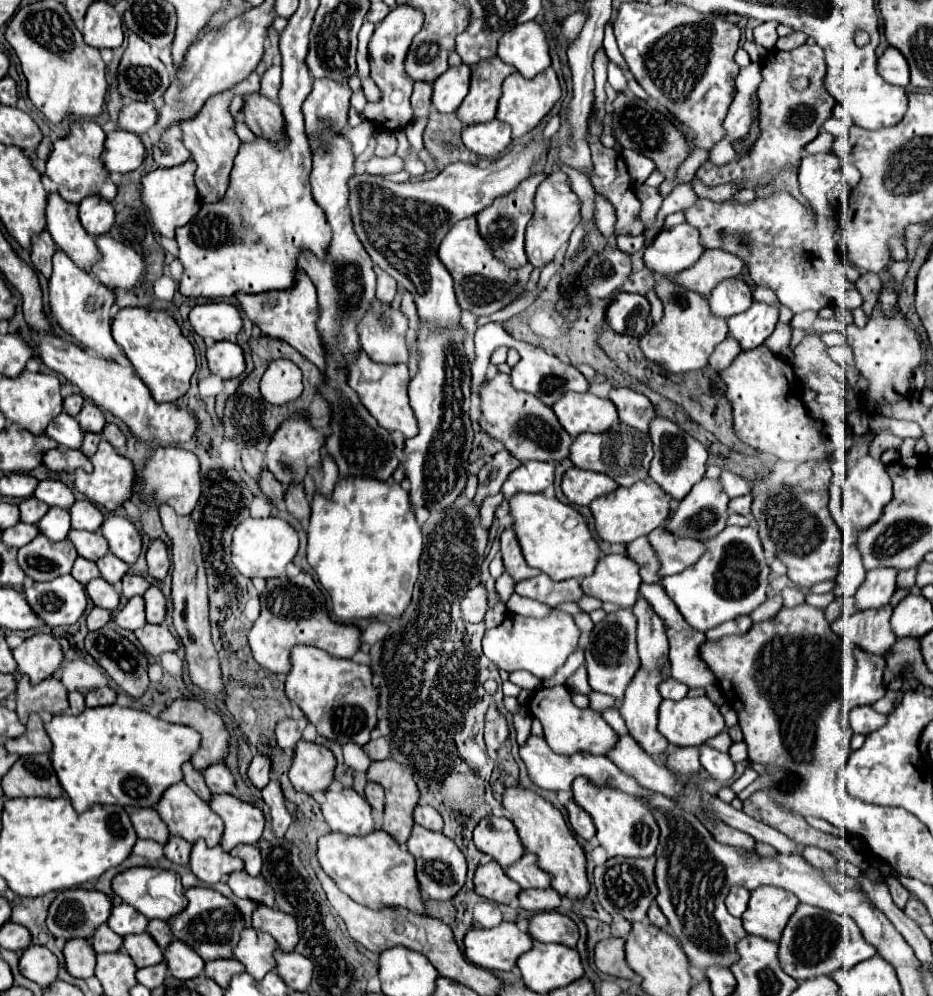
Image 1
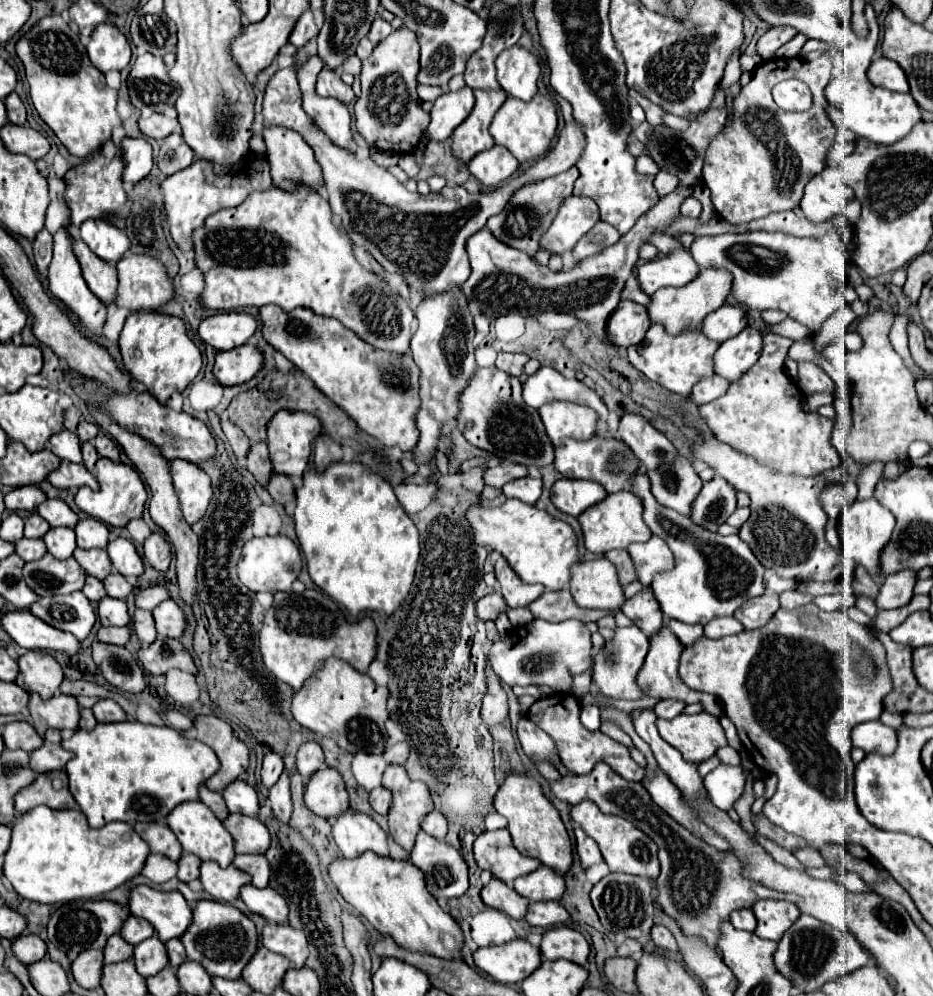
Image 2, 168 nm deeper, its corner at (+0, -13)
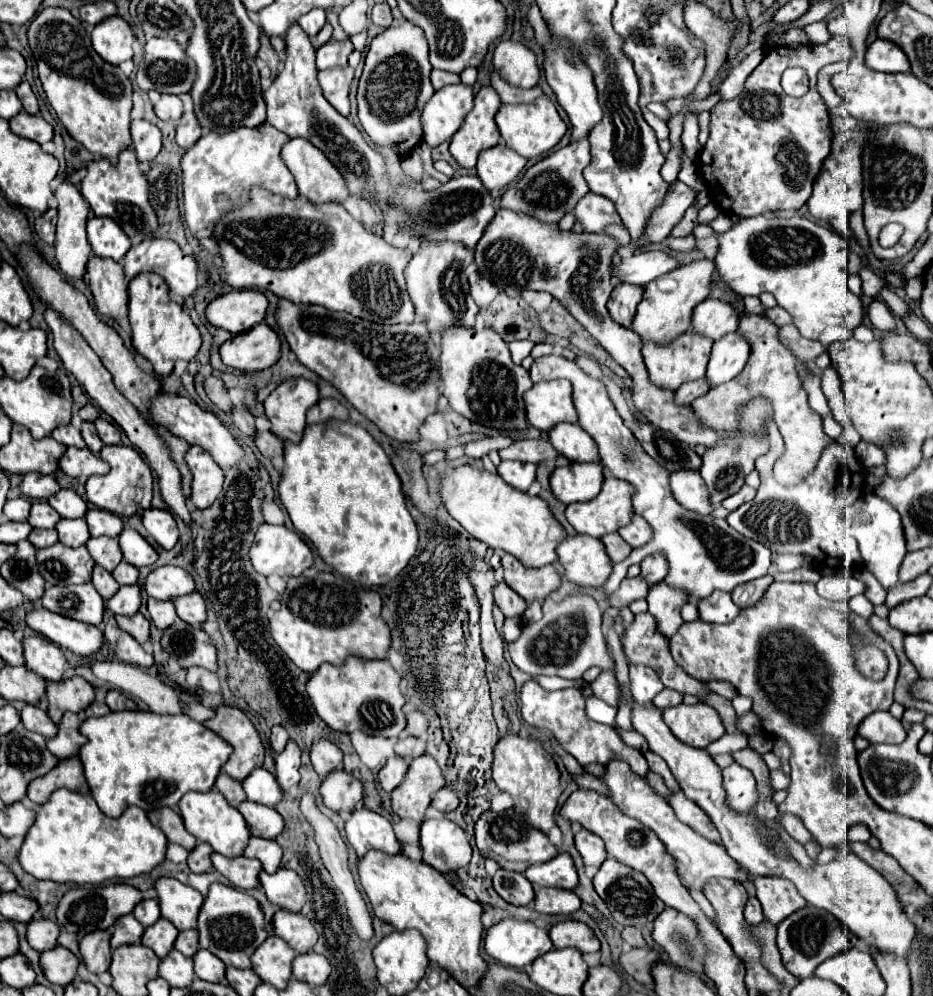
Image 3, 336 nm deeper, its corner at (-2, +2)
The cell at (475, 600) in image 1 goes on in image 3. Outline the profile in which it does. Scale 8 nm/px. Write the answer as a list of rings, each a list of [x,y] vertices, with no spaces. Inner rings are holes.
[[[499,582],[495,586],[493,594],[495,594],[495,604],[505,614],[505,618],[519,618],[519,616],[523,616],[525,608],[527,608],[525,600],[521,600],[521,596],[517,596],[517,592],[513,592],[505,582]]]

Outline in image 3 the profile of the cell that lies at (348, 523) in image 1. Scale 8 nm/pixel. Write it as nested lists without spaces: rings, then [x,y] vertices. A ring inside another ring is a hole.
[[[331,418],[327,422],[307,424],[303,440],[299,444],[283,442],[283,450],[279,498],[297,532],[303,534],[317,548],[319,556],[341,576],[367,588],[393,580],[417,550],[417,526],[407,510],[401,480],[381,444],[359,424]]]

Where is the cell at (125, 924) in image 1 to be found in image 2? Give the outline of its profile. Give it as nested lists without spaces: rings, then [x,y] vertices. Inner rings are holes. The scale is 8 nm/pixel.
[[[129,915],[129,919],[123,923],[119,935],[121,935],[127,943],[137,945],[137,943],[141,943],[141,941],[145,941],[145,939],[149,939],[149,937],[153,935],[153,927],[151,927],[147,921]]]

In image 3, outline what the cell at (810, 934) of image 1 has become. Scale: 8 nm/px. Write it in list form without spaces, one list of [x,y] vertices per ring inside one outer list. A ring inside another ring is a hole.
[[[805,906],[791,916],[787,916],[779,926],[777,926],[777,948],[781,952],[785,968],[797,976],[797,978],[807,978],[813,976],[813,970],[817,964],[823,960],[851,948],[853,944],[849,942],[843,924],[829,912],[815,908],[815,906]]]

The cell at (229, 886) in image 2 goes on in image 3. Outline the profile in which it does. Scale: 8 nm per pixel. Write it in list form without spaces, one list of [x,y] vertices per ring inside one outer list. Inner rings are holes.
[[[221,854],[211,856],[215,870],[219,870],[231,884],[235,884],[241,890],[251,890],[259,886],[259,872],[263,870],[259,860],[249,860],[245,856],[239,858],[227,858]]]

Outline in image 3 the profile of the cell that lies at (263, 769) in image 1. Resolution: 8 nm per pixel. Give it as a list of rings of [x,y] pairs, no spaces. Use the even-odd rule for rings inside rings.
[[[273,726],[273,728],[271,728],[269,742],[271,742],[271,746],[273,746],[273,750],[275,750],[277,754],[279,754],[279,752],[283,752],[283,748],[285,748],[287,740],[289,740],[289,734],[285,732],[285,728],[281,728],[281,726]]]

